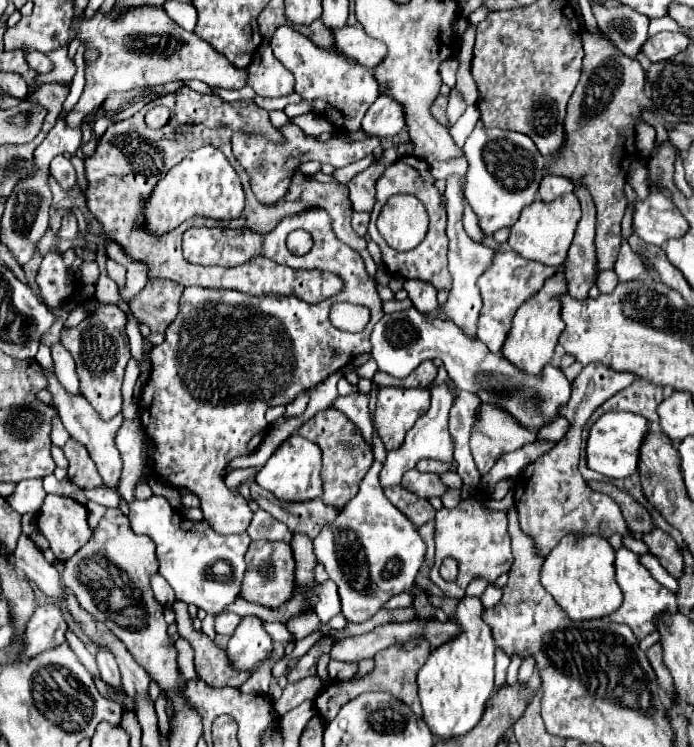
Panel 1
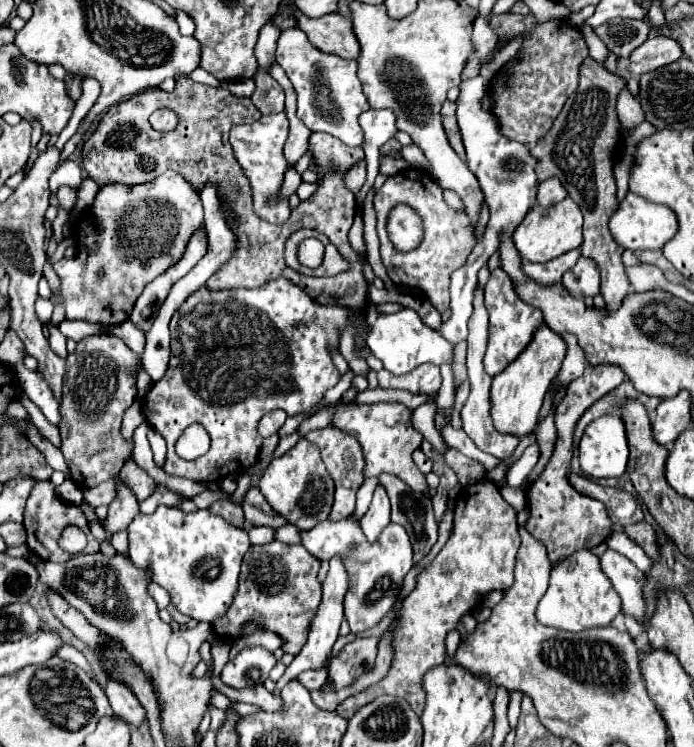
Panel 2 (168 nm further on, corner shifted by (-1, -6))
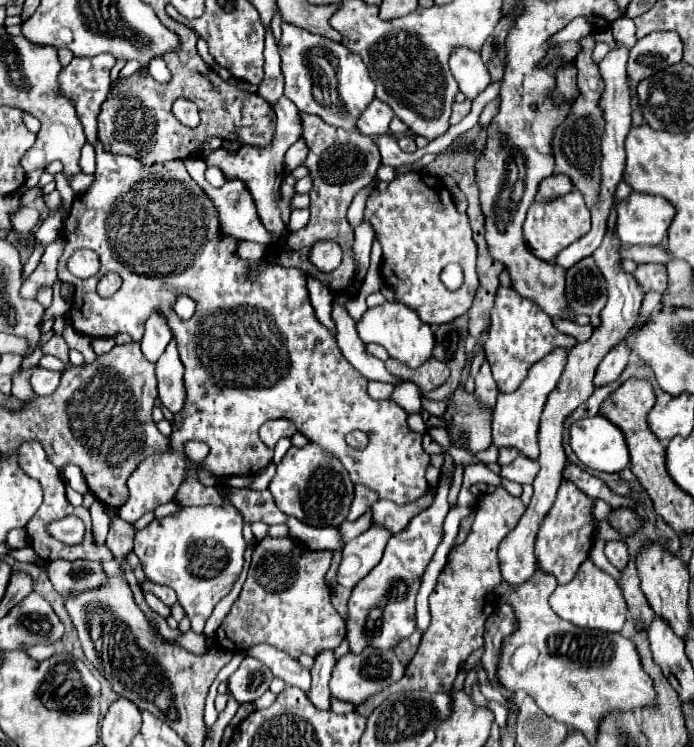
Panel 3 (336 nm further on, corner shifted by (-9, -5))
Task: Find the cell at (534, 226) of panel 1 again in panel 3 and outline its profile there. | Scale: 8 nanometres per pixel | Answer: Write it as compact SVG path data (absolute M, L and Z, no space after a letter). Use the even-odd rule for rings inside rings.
M571 190L569 194L551 200L551 202L533 202L527 220L523 224L523 236L529 250L541 258L541 260L553 260L563 248L585 236L591 228L591 214L583 202L583 196L577 190Z

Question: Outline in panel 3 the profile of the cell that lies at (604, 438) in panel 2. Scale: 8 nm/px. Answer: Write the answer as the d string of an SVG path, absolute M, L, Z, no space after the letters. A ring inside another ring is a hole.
M605 416L579 420L571 426L571 448L577 458L593 470L621 472L629 466L625 434Z

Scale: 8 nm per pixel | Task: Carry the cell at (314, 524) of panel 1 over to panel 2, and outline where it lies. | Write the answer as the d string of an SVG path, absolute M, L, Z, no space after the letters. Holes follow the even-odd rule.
M259 487L249 489L249 493L245 495L245 501L243 501L243 511L245 511L245 521L249 525L267 525L271 529L279 529L287 523L287 521L283 521L283 517L279 517L279 513L275 513L271 509L271 505L267 505Z

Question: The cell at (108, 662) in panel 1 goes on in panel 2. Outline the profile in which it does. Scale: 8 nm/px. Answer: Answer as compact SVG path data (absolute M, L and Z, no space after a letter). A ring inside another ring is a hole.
M109 679L105 693L107 693L113 713L119 719L131 723L133 727L141 727L145 723L145 709L137 701L137 697L131 693L131 689L123 687L123 683Z

